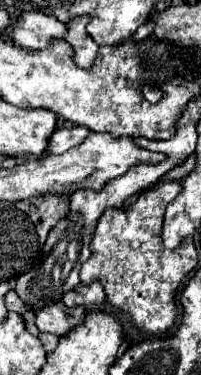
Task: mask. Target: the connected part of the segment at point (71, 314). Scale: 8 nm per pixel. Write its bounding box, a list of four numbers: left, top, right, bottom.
[35,301,87,337]

